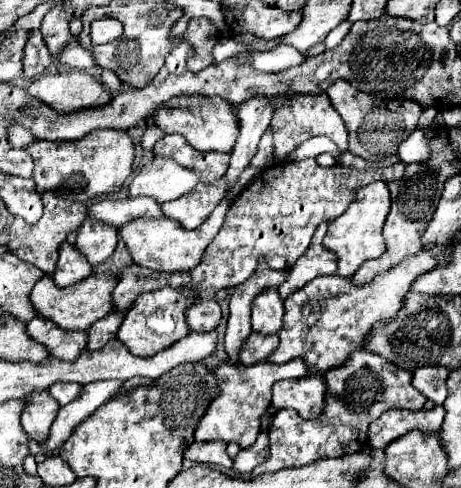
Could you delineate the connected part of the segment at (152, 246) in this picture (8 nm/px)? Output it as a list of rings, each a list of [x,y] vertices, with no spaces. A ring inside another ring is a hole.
[[[248,165],[240,179],[234,183],[234,187],[230,189],[230,195],[224,197],[224,201],[212,211],[212,215],[194,231],[182,229],[182,225],[178,225],[178,221],[172,221],[168,217],[164,217],[162,221],[150,221],[150,219],[138,219],[132,221],[130,225],[124,225],[120,229],[120,237],[126,241],[128,251],[132,253],[132,259],[140,265],[140,267],[148,267],[152,271],[160,271],[160,273],[176,273],[176,271],[190,271],[194,269],[204,255],[204,249],[208,247],[208,243],[212,241],[212,237],[218,233],[218,229],[224,223],[226,211],[230,209],[230,205],[234,203],[234,199],[250,185],[250,181],[258,175],[258,169],[254,169],[252,165]]]

